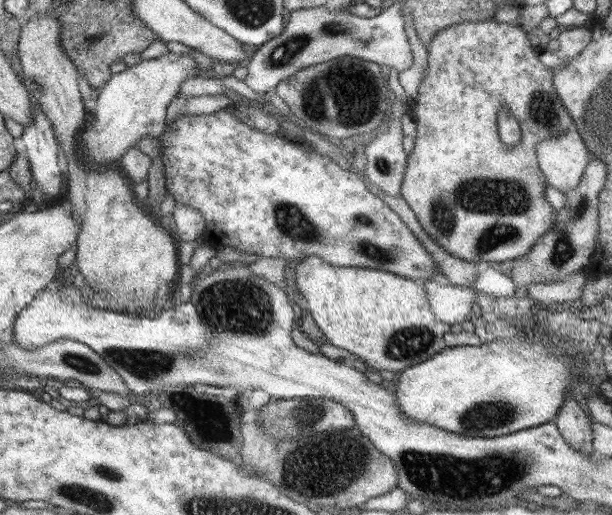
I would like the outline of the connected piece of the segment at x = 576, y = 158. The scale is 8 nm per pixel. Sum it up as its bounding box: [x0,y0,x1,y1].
[538,129,590,193]

